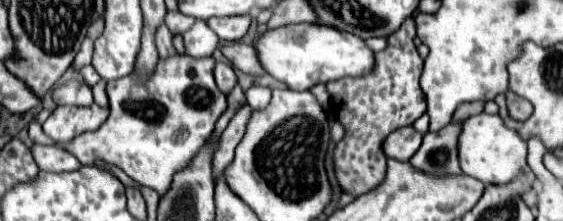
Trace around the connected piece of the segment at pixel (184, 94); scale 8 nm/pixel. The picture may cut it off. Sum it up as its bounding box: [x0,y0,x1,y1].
[66,58,226,196]

